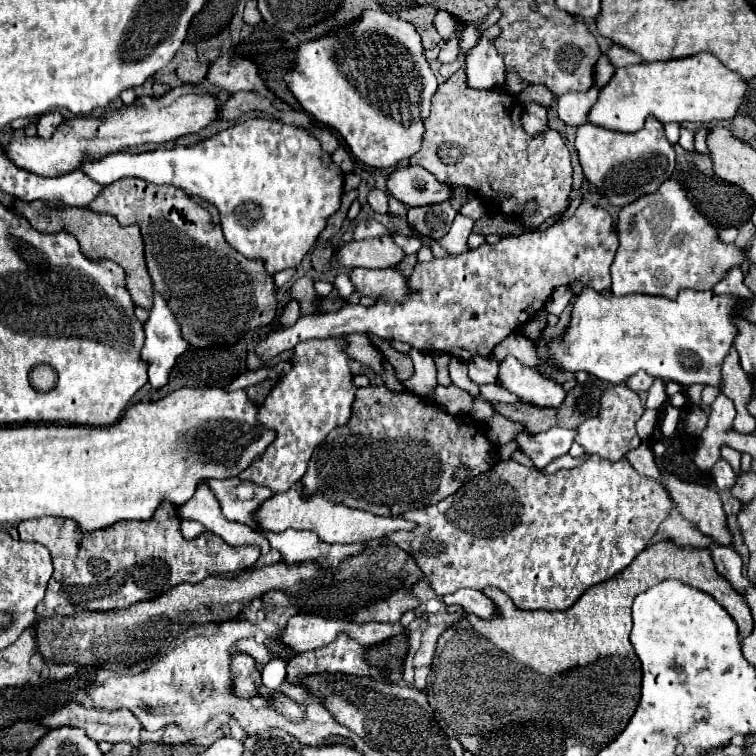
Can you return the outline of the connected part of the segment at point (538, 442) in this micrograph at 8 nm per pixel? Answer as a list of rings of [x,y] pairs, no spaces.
[[[548,429],[538,435],[520,433],[516,441],[520,443],[520,451],[532,457],[536,467],[548,465],[552,459],[562,457],[570,451],[570,445],[576,437],[576,431],[572,429]]]

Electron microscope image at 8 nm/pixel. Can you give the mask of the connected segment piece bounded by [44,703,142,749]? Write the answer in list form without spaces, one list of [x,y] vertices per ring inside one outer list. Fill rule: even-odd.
[[[70,703],[44,719],[44,725],[56,727],[82,727],[86,735],[94,741],[110,741],[110,743],[130,743],[134,749],[140,749],[140,723],[128,709],[106,711],[84,707],[78,703]]]

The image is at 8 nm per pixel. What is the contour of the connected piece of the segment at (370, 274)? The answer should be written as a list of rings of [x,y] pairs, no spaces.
[[[396,267],[390,269],[354,269],[350,273],[350,279],[358,287],[358,293],[348,299],[348,303],[358,303],[360,295],[368,295],[372,299],[384,299],[384,301],[402,301],[408,293],[406,277],[396,271]]]

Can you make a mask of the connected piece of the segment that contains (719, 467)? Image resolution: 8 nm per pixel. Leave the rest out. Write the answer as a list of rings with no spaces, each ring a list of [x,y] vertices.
[[[720,459],[716,465],[714,465],[714,481],[718,485],[718,489],[731,488],[737,479],[732,467],[726,461],[726,459]]]

